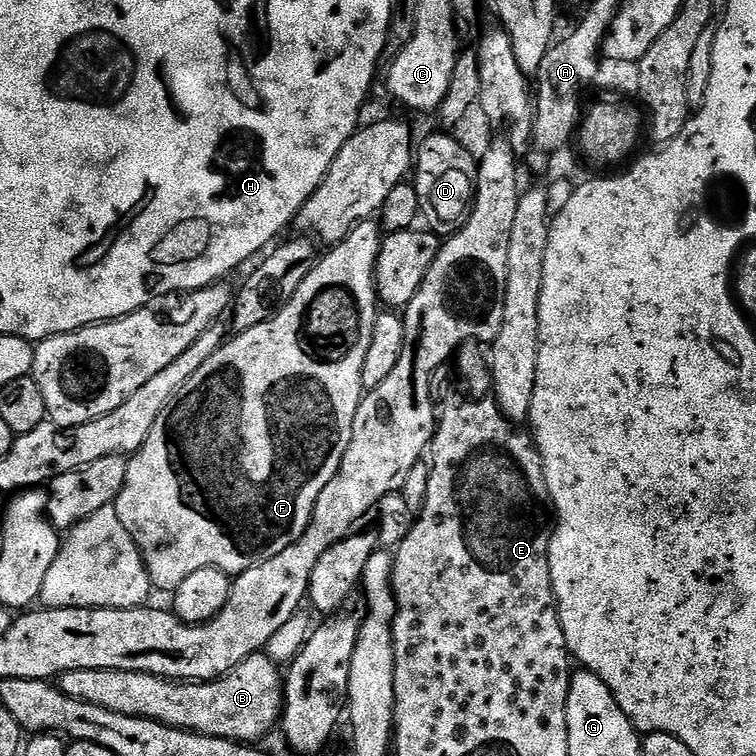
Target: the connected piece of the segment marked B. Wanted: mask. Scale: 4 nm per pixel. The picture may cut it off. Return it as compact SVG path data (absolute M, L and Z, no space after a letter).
M267 654L246 658L237 668L217 680L177 682L154 674L130 670L70 670L58 678L58 687L70 698L114 710L118 714L156 720L169 728L217 736L249 746L255 745L272 727L279 725L285 706L285 677Z

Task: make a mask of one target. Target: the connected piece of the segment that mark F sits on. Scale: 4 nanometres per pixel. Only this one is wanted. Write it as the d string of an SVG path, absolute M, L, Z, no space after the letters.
M375 219L361 220L356 229L341 240L339 244L329 247L328 253L321 255L315 266L306 274L306 282L298 286L294 298L282 306L282 310L270 322L262 322L262 326L254 326L254 330L233 335L225 339L224 345L198 369L198 374L178 390L178 394L158 414L158 422L154 422L154 430L146 438L146 442L128 461L126 482L122 486L120 496L114 505L118 518L122 518L122 526L140 547L144 555L144 565L148 568L148 577L152 579L153 589L175 593L177 586L186 582L190 574L203 568L221 568L229 574L239 574L282 554L286 546L298 542L302 534L306 534L312 525L314 506L318 502L318 494L326 490L330 478L338 474L338 466L342 466L342 458L350 446L352 427L356 411L366 389L362 386L362 362L366 362L366 350L370 350L370 334L374 334L374 322L378 315L378 297L376 295L376 259L382 243L381 225Z

